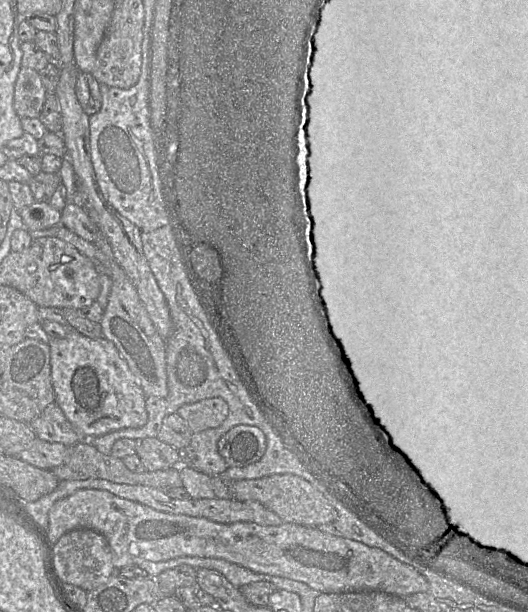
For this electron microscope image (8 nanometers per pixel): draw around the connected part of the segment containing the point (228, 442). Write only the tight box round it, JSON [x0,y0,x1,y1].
[217,425,266,468]

